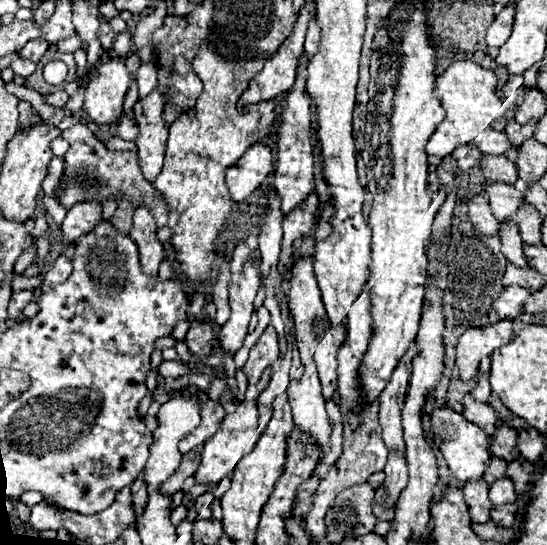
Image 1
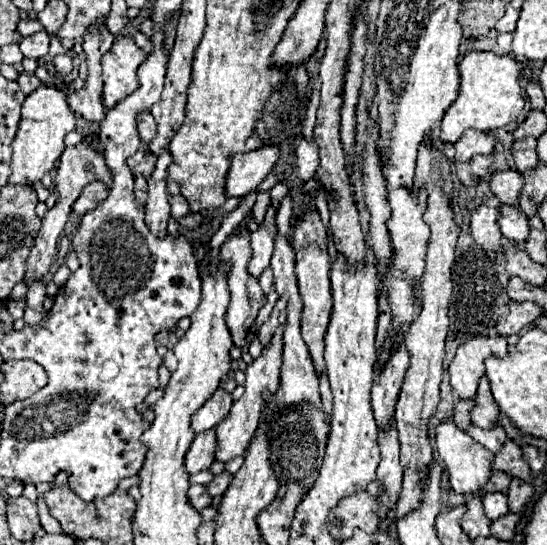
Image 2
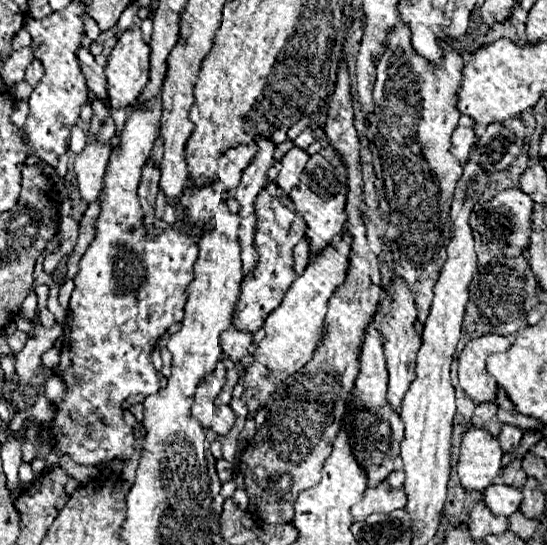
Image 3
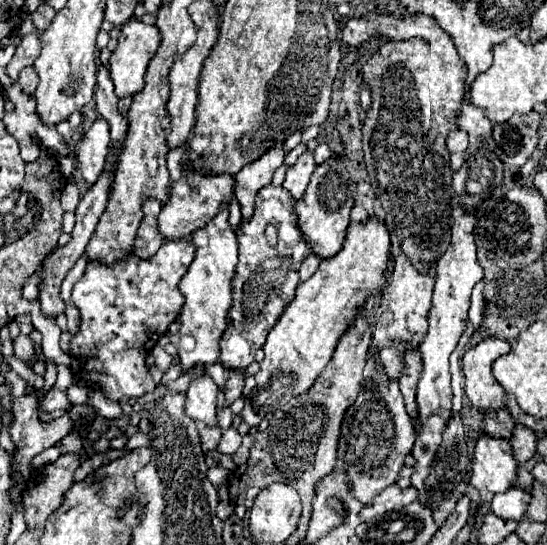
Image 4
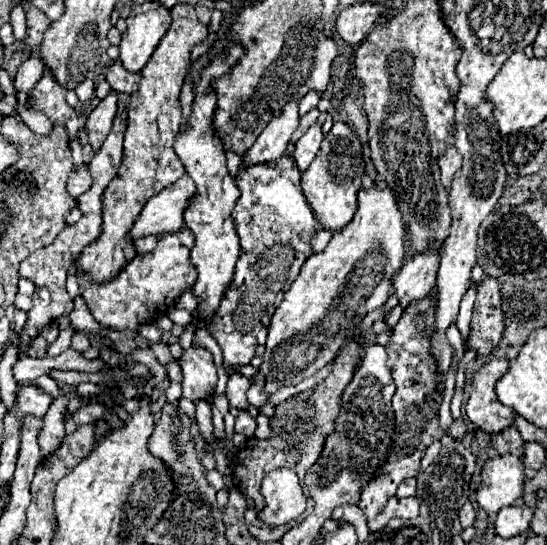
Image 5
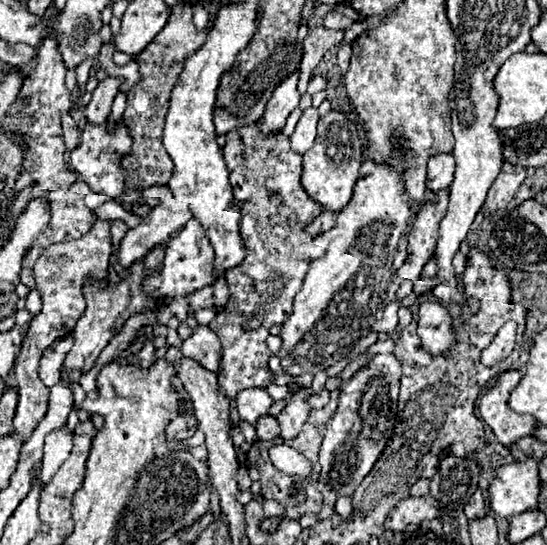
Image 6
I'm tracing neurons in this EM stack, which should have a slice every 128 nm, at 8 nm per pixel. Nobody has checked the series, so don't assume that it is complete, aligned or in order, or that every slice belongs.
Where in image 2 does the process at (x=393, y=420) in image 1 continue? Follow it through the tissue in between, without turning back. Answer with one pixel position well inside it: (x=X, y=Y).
(x=385, y=392)

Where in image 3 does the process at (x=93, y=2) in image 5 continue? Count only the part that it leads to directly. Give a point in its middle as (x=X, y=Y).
(x=54, y=105)

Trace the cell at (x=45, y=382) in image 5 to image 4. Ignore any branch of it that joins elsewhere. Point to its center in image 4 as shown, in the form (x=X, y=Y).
(x=17, y=386)

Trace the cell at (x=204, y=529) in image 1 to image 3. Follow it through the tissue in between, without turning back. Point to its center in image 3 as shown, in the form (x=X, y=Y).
(x=271, y=543)

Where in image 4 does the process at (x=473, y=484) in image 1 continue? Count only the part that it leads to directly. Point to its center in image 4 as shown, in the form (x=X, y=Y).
(x=494, y=530)

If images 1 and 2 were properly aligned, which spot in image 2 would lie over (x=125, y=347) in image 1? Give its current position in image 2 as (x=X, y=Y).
(x=132, y=338)

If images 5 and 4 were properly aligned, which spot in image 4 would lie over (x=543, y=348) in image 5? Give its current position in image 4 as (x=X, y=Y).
(x=545, y=335)

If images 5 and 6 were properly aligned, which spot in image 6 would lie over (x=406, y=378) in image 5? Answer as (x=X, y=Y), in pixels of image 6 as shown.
(x=414, y=380)

